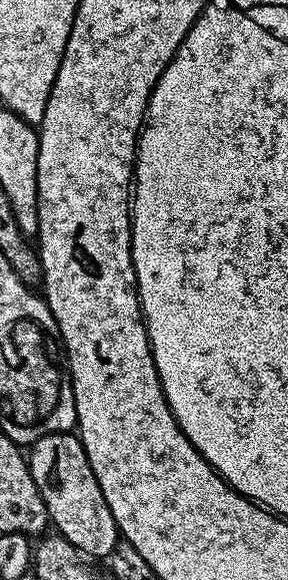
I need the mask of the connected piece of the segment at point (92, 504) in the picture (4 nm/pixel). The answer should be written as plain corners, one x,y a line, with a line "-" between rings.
50,433
31,444
27,460
34,484
38,485
45,509
48,510
48,519
56,526
53,528
66,537
70,545
78,548
81,555
107,560
118,542
116,522
114,513
110,513
110,505
106,505
101,476
97,468
96,471
92,468
83,441
76,433

